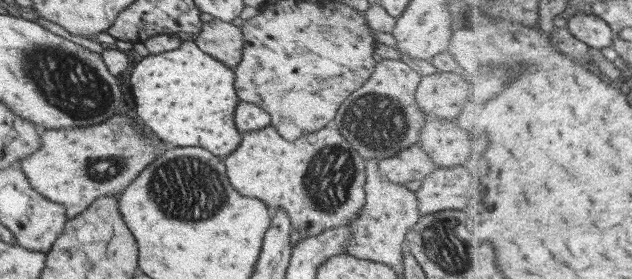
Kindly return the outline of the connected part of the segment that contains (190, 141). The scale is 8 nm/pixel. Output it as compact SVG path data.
M192 39L182 41L177 49L162 51L160 55L148 54L132 67L128 83L136 115L160 141L174 147L202 147L223 158L241 140L241 134L232 125L232 113L238 103L232 89L233 70L202 53Z

